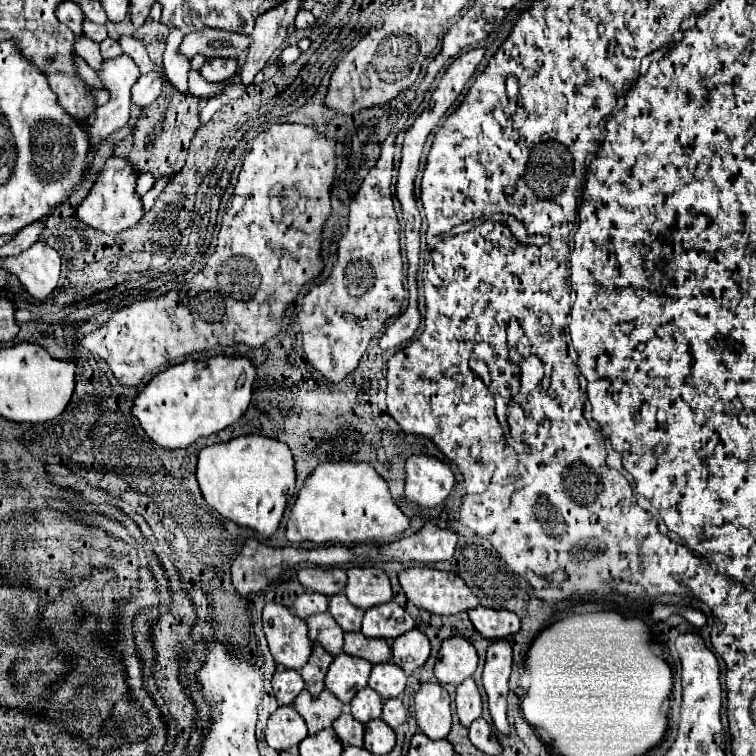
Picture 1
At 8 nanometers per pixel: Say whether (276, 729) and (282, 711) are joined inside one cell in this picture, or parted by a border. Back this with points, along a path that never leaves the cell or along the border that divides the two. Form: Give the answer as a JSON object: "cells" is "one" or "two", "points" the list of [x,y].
{"cells":"one","points":[[276,720]]}

